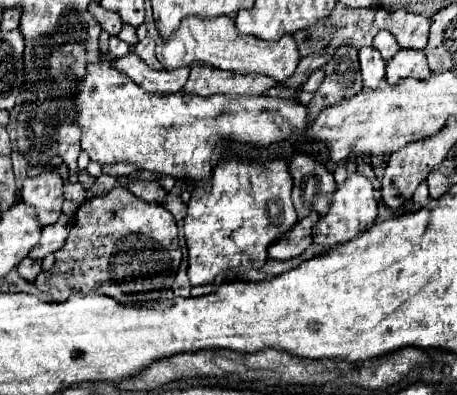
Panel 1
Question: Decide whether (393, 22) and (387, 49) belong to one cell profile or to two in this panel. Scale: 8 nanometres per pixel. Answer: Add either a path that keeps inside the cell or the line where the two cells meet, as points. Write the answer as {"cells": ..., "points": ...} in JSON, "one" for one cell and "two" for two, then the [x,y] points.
{"cells":"two","points":[[379,31],[387,30],[390,32],[401,49]]}

